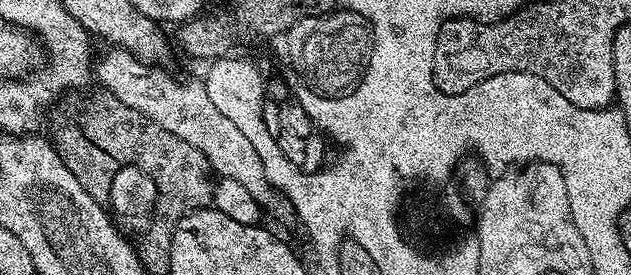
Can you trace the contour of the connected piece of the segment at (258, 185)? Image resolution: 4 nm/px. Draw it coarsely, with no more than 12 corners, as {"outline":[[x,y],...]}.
{"outline":[[121,47],[98,61],[105,92],[174,137],[205,150],[237,179],[278,221],[260,155],[216,111],[201,80],[181,81]]}

